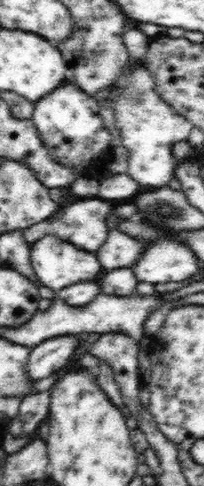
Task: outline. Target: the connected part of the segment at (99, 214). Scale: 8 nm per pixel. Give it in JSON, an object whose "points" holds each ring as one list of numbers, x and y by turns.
{"points":[[97,197,74,201,71,205,67,205,67,207,60,207,55,217,52,215,47,220,21,229,23,230,23,238,25,238,27,243,31,244,33,241,43,239,45,235,54,235,67,243,72,243,79,249,96,252,105,243,105,239,107,239,109,233,107,217,115,206,116,204,98,199]]}

